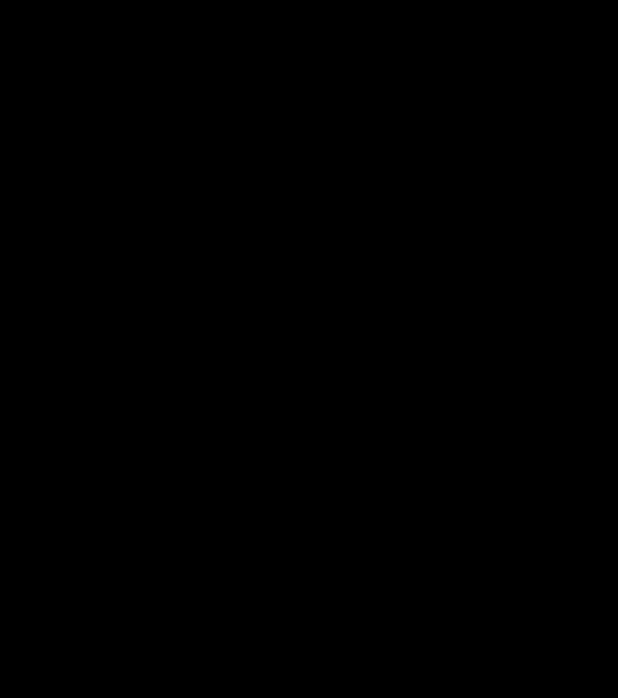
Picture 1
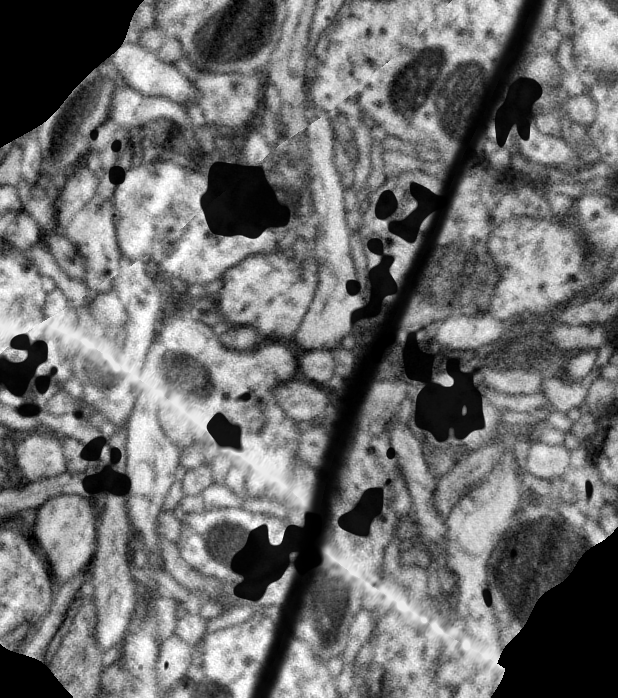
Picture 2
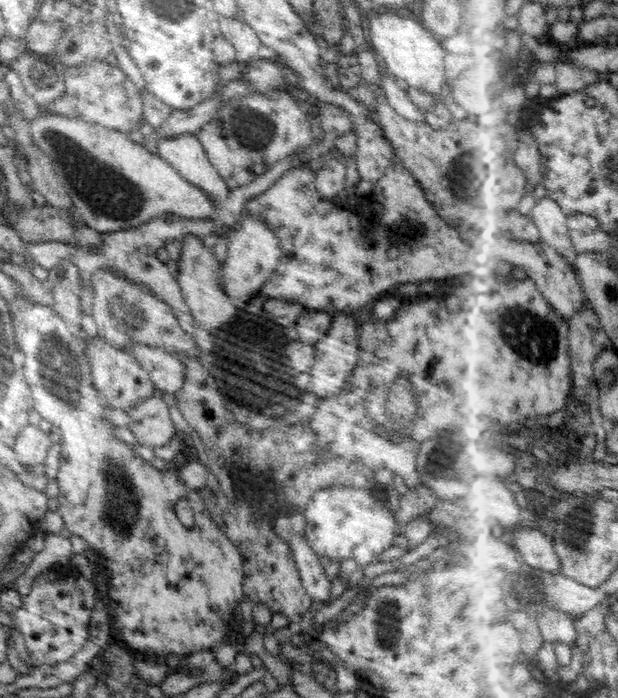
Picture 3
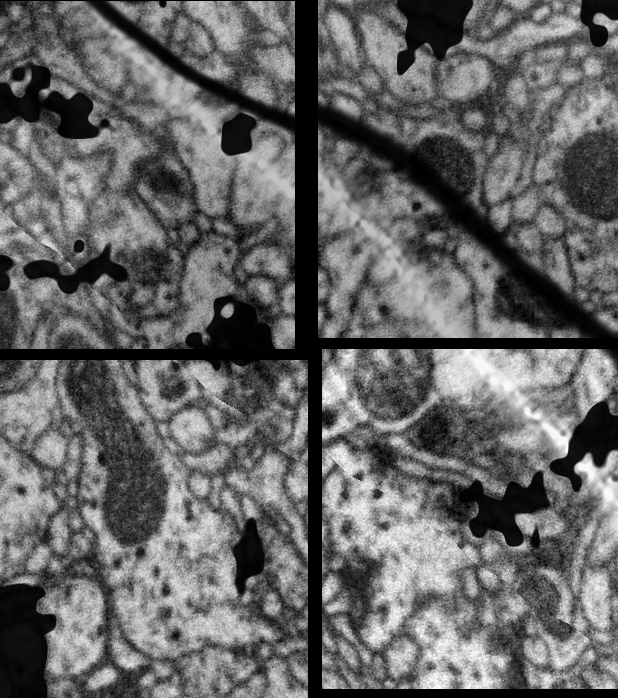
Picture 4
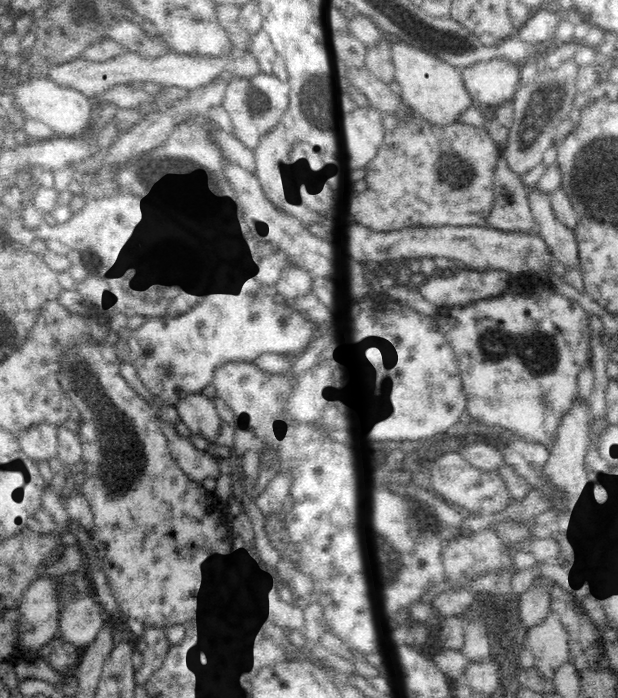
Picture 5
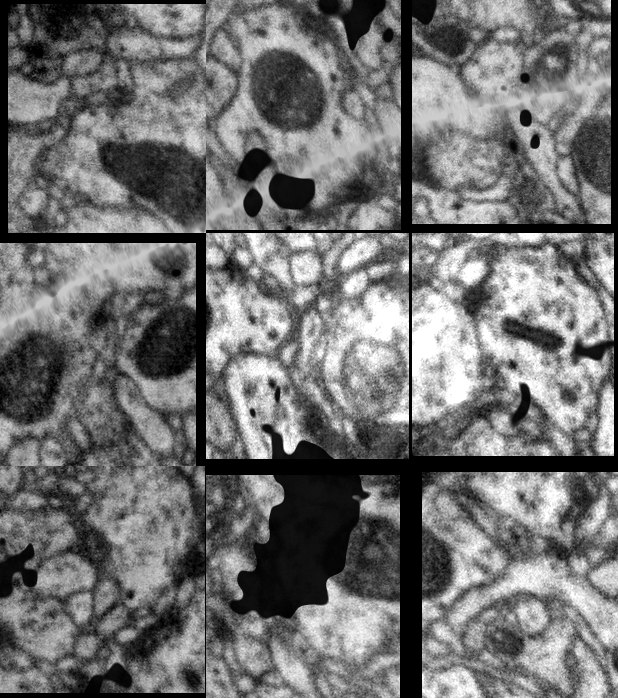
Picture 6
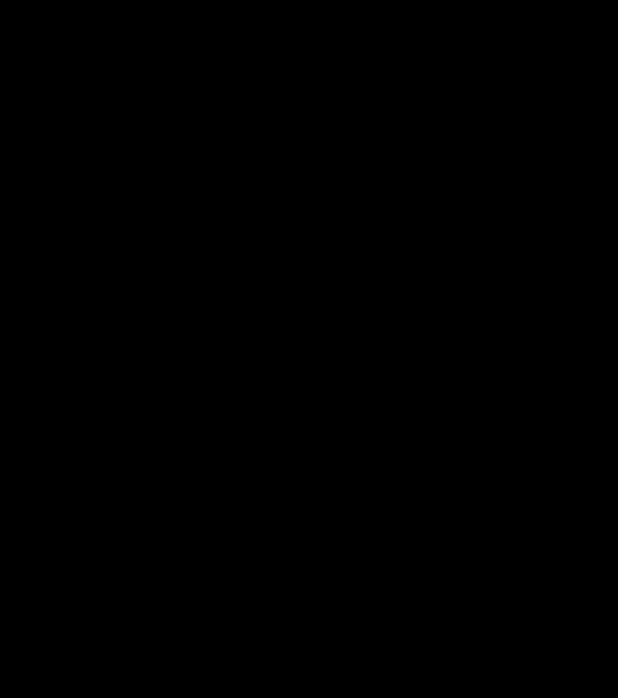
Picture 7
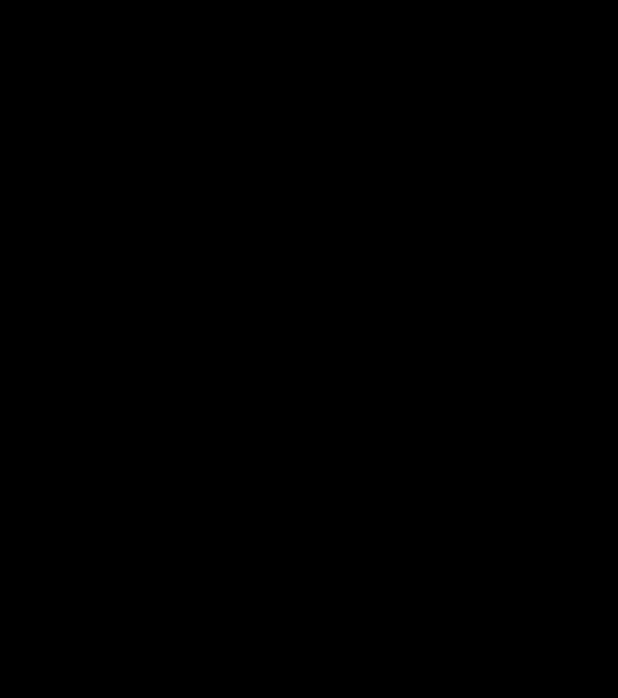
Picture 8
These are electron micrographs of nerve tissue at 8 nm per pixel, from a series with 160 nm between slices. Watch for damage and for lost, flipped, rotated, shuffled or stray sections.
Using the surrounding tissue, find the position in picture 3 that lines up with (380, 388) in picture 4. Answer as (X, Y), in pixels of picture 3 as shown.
(378, 423)

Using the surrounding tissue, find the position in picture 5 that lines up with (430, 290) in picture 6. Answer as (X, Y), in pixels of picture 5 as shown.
(406, 312)

